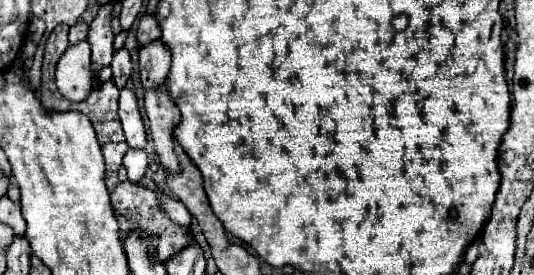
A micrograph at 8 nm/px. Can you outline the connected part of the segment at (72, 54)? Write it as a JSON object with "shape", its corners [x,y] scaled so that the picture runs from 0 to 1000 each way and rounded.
{"shape":[[[148,149],[129,164],[114,200],[103,258],[107,324],[129,367],[155,367],[170,338],[174,316],[174,258],[170,258],[170,164],[167,149]]]}

